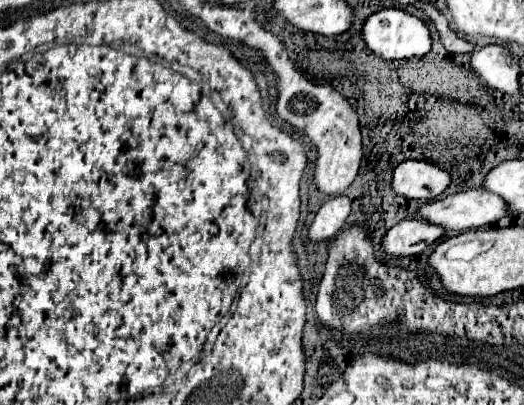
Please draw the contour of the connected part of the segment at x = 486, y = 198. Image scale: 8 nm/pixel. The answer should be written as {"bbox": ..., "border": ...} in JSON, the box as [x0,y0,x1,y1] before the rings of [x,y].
{"bbox":[412,190,508,232],"border":[[[464,190],[458,194],[450,194],[450,196],[442,196],[436,202],[424,204],[416,214],[412,214],[412,218],[422,218],[422,220],[430,220],[432,224],[436,222],[438,226],[446,228],[446,232],[462,232],[462,230],[470,230],[470,228],[482,228],[482,226],[490,226],[496,224],[500,218],[508,216],[508,206],[504,202],[504,198],[500,198],[494,192],[486,192],[486,190]]]}

